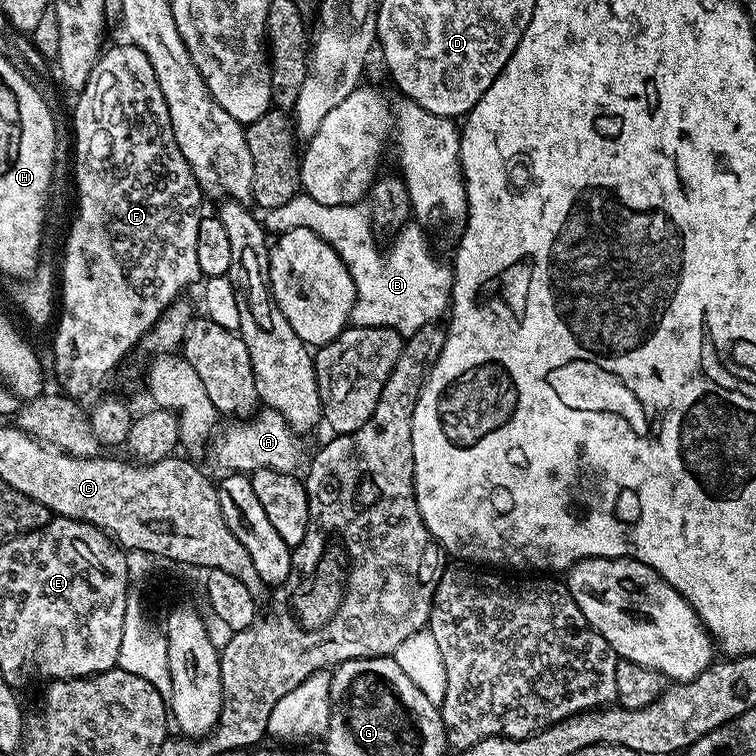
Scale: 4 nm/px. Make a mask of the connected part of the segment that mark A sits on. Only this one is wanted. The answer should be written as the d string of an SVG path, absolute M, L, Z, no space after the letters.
M264 406L255 414L247 417L246 422L243 419L236 418L228 423L230 424L225 426L224 433L222 433L222 428L222 431L215 437L214 443L211 445L217 462L220 463L222 467L228 468L224 470L232 474L251 474L259 470L259 468L269 468L270 470L290 473L297 471L296 467L299 466L300 459L304 456L304 444L300 441L303 439L286 423L282 418L282 414L278 414L273 408Z

